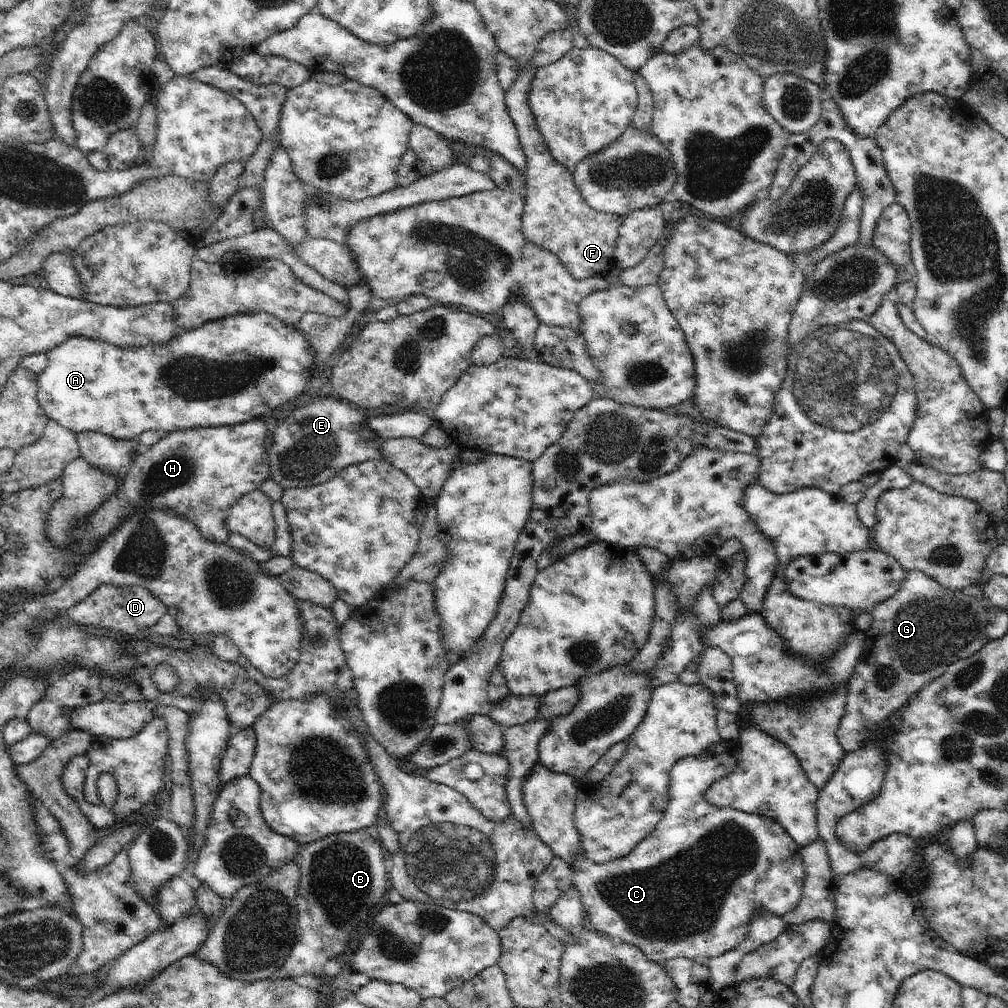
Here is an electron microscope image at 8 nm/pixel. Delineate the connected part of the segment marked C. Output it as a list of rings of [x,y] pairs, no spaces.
[[[730,739],[715,742],[709,746],[705,753],[699,755],[690,755],[678,760],[678,762],[670,769],[671,778],[669,786],[668,806],[664,811],[662,820],[657,824],[654,832],[651,832],[632,852],[629,856],[612,862],[597,865],[588,858],[576,857],[573,865],[570,865],[572,872],[573,887],[578,890],[581,895],[582,908],[584,916],[588,917],[590,924],[595,927],[595,932],[604,932],[606,936],[610,936],[614,941],[625,942],[637,946],[648,959],[662,964],[664,966],[669,960],[684,957],[685,959],[703,959],[709,960],[714,957],[722,956],[724,953],[735,949],[749,934],[749,925],[756,917],[761,915],[776,915],[781,917],[783,914],[789,913],[798,906],[803,893],[803,884],[805,879],[805,866],[801,853],[801,846],[798,846],[790,835],[784,830],[784,827],[774,819],[764,815],[754,813],[745,813],[734,809],[717,809],[715,806],[708,804],[703,799],[703,792],[713,785],[718,779],[726,776],[728,772],[733,771],[738,762],[738,755],[741,753],[739,747],[739,739]]]

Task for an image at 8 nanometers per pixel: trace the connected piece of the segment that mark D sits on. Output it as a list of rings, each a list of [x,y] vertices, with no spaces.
[[[102,583],[85,599],[70,607],[66,616],[77,625],[110,628],[116,632],[124,632],[130,636],[136,635],[142,629],[154,626],[158,619],[167,613],[167,606],[154,593],[144,585],[118,586]]]

